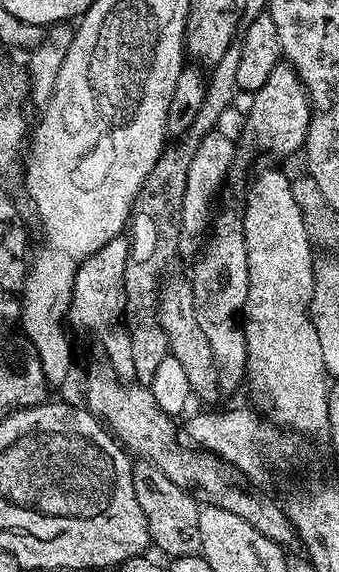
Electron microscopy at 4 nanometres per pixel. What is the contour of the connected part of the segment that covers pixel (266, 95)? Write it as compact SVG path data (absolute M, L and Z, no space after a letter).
M279 61L268 76L268 81L253 92L251 99L254 100L246 115L246 135L260 150L270 155L290 155L305 148L310 124L310 94L289 63Z

